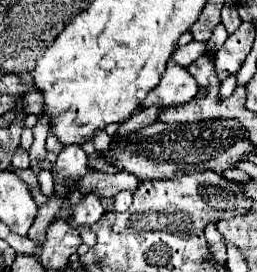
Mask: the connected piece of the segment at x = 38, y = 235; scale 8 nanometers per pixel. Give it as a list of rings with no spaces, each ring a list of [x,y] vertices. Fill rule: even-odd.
[[[49,197],[49,201],[39,207],[37,217],[35,217],[33,225],[31,225],[31,233],[29,233],[29,239],[35,245],[43,245],[45,243],[45,231],[51,225],[51,221],[55,219],[55,215],[59,213],[61,205],[63,205],[63,201],[59,201],[59,197]]]

